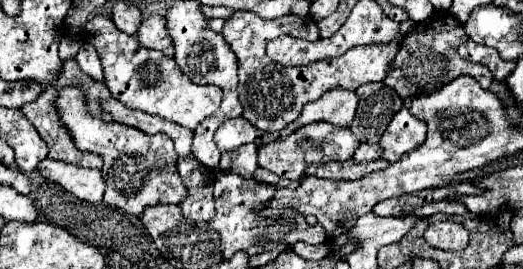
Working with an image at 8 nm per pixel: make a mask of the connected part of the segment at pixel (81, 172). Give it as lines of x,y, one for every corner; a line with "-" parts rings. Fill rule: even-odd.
45,157
37,165
37,169
43,179
61,185
65,191
73,193
81,201
89,201
89,203
103,201
105,181
103,181
99,169
83,169
77,165
53,161
49,157

